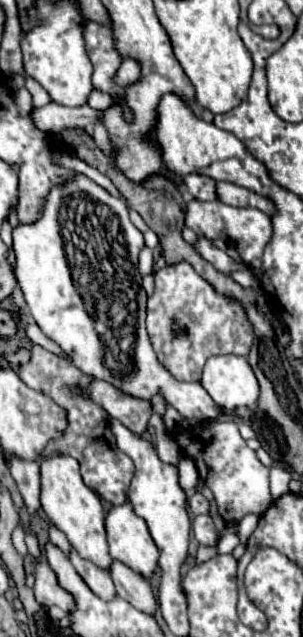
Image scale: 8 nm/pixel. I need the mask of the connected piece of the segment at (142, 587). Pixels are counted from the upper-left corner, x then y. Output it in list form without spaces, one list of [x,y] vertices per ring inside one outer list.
[[[114,561],[112,569],[110,569],[112,581],[116,585],[118,597],[126,599],[130,605],[134,605],[138,611],[146,611],[146,615],[154,615],[158,609],[158,601],[152,593],[150,583],[140,577],[138,573],[134,573],[130,567]]]

